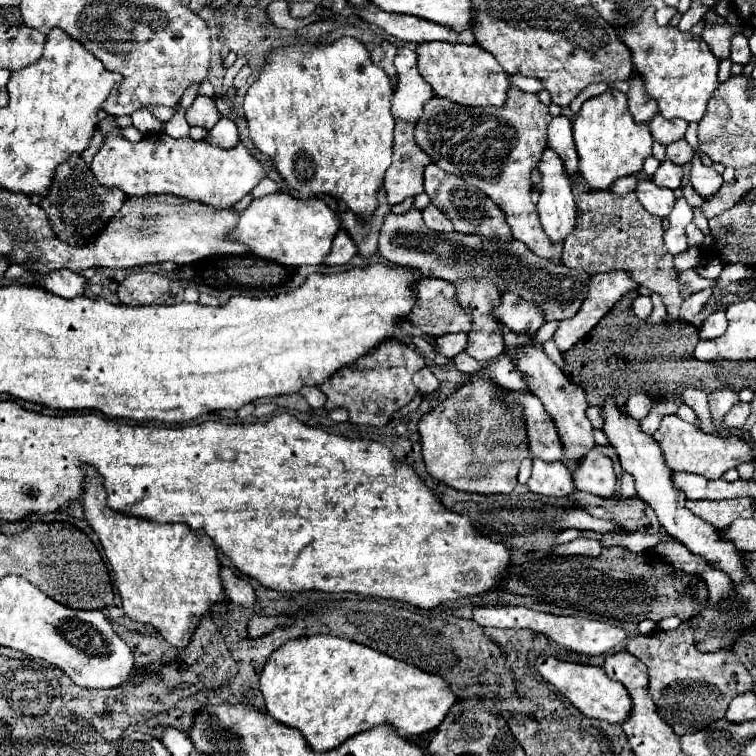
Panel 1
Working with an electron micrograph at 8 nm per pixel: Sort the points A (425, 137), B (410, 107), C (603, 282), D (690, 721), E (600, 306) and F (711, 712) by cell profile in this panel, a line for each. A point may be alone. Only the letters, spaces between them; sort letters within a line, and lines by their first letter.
A
B
C E
D F

